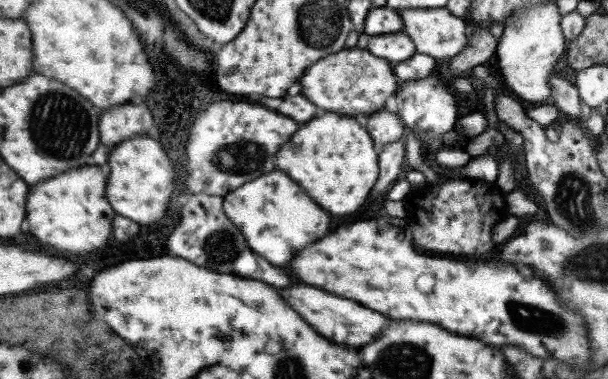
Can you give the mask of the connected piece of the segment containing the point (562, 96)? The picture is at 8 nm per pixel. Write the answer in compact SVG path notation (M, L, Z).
M559 72L551 73L551 88L553 88L552 103L559 112L565 114L569 119L582 120L583 109L580 91L576 84L571 84L569 81L558 77Z

